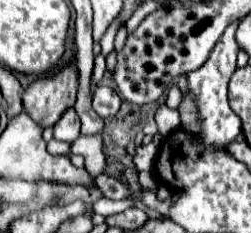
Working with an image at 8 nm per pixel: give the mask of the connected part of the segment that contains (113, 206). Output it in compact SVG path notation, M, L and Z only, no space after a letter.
M103 197L103 199L99 199L99 201L93 205L93 211L99 213L99 215L103 215L103 217L107 217L107 215L115 215L115 213L127 211L127 209L131 209L131 207L135 207L133 201L111 201L111 199Z

